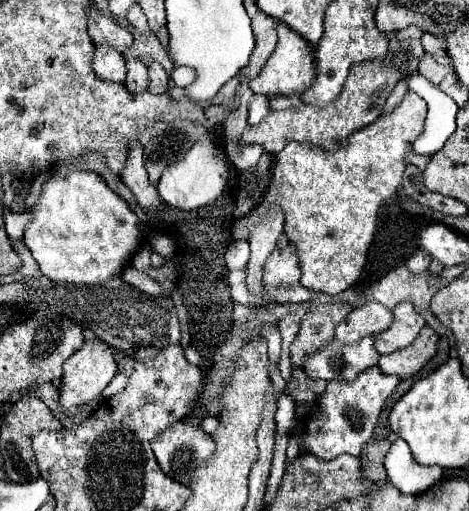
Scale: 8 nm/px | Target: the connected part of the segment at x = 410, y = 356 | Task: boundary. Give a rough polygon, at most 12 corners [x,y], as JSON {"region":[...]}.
{"region":[[425,326],[413,344],[379,358],[383,374],[407,378],[435,354],[437,334]]}

